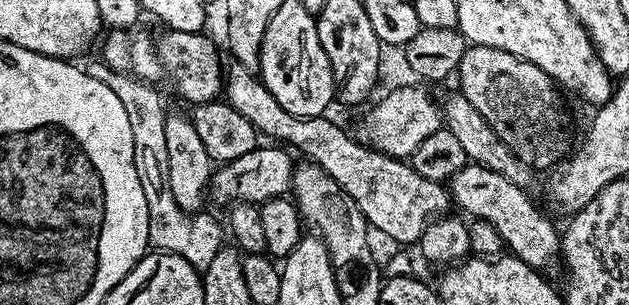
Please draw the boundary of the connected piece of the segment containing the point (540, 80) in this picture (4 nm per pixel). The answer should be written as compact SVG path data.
M471 45L465 51L465 55L461 55L461 63L457 70L457 82L458 81L458 92L463 93L465 95L465 99L469 99L469 103L473 103L473 107L477 107L477 112L481 114L481 119L485 119L485 123L489 123L489 127L493 127L493 131L497 131L497 135L501 135L501 143L505 143L505 147L509 147L509 151L513 151L513 155L515 155L521 163L531 166L531 168L536 171L542 171L542 169L547 168L547 170L550 170L568 156L569 150L572 148L571 117L567 114L567 105L563 102L562 95L564 96L564 94L561 92L560 86L556 84L556 82L552 81L550 75L548 75L545 71L541 71L541 67L537 67L528 61L523 61L517 55L513 55L509 51L501 51L497 47Z

